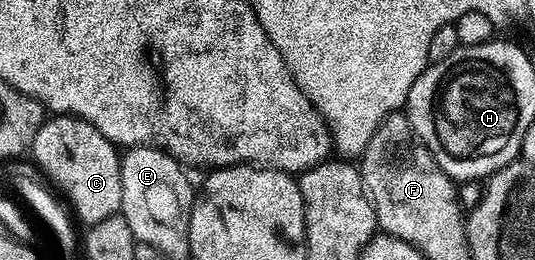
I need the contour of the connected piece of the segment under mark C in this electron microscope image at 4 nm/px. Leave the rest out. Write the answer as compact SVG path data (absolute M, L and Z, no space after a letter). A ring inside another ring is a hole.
M54 115L43 122L32 148L33 162L70 198L73 214L93 225L119 214L122 209L120 151L100 129L72 115ZM74 206L74 209L73 207Z

